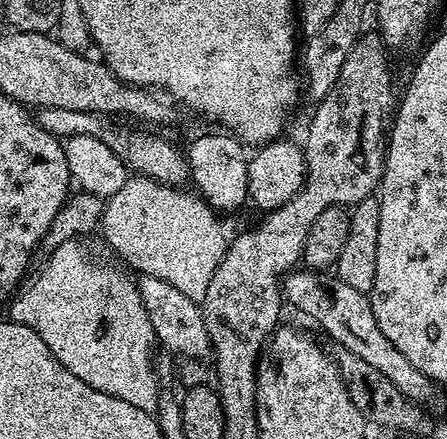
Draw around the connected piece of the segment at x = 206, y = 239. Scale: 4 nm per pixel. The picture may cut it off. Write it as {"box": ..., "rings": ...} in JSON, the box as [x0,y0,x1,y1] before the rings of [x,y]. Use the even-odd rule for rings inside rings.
{"box":[101,174,229,304],"rings":[[[132,174],[125,185],[121,185],[121,189],[117,189],[117,193],[104,202],[101,236],[128,263],[126,266],[132,272],[158,277],[160,281],[173,285],[173,289],[185,293],[191,301],[202,304],[205,292],[209,290],[209,281],[213,281],[213,273],[217,273],[217,265],[221,265],[227,252],[229,235],[223,232],[219,224],[220,216],[202,197],[190,190],[181,190],[185,189],[169,183],[158,183],[156,179],[144,175]]]}

